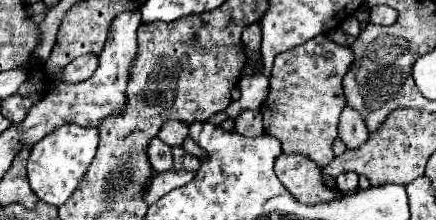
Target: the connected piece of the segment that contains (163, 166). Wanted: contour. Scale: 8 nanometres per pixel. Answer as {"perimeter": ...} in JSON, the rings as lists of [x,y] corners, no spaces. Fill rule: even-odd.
{"perimeter":[[[154,138],[154,142],[150,142],[148,158],[150,158],[150,164],[156,172],[166,172],[166,170],[172,169],[171,147],[162,142],[160,138]]]}

